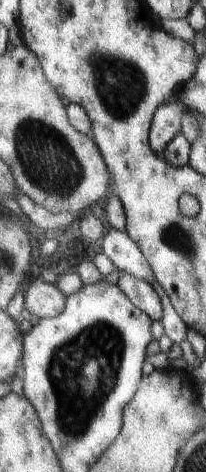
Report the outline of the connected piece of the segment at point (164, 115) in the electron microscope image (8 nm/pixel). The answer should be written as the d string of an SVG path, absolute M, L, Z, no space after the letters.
M178 99L158 108L149 131L149 142L159 155L163 155L168 144L182 132L185 110L185 105Z

